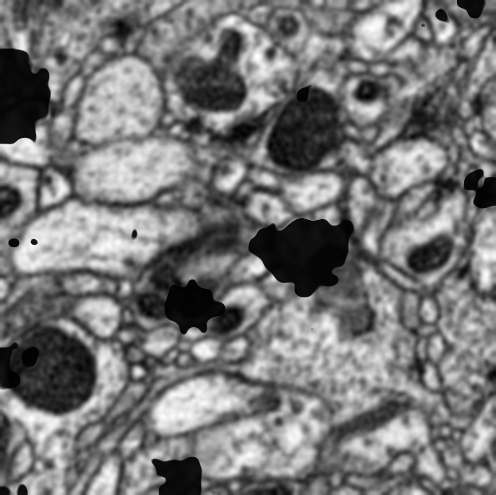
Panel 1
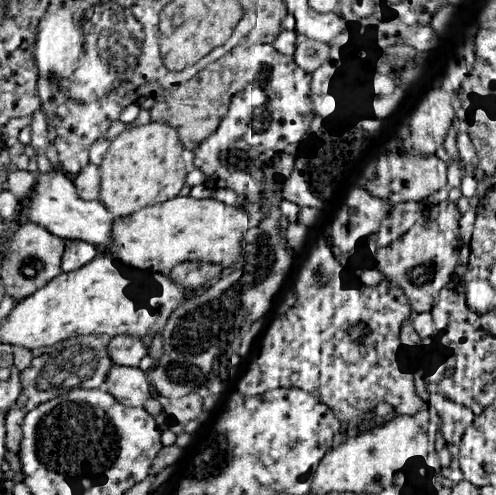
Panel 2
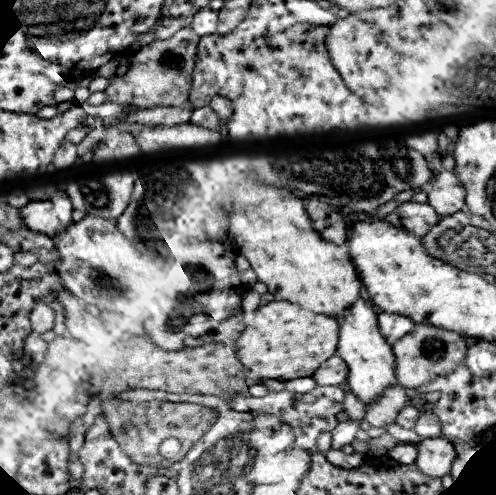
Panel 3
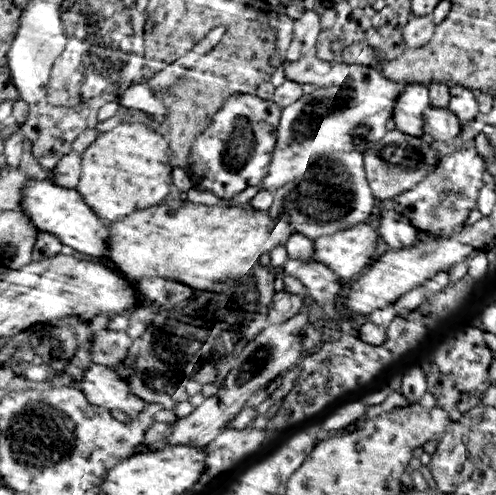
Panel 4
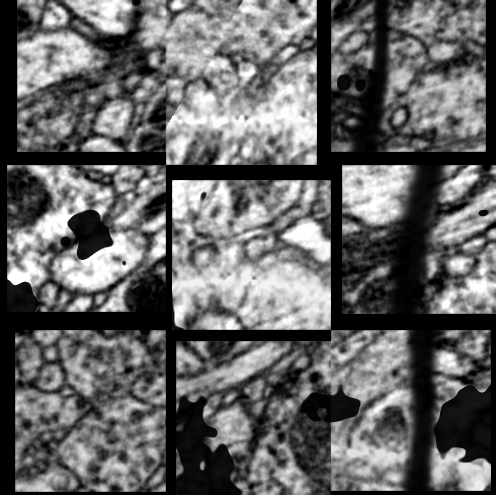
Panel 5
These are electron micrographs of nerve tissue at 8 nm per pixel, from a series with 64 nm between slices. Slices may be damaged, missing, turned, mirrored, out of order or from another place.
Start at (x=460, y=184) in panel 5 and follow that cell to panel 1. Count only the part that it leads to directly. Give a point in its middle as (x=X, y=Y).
(x=304, y=195)

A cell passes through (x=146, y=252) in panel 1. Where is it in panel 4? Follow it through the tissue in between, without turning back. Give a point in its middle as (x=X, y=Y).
(x=70, y=286)

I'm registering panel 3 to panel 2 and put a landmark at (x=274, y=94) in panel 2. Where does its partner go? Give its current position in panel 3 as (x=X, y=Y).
(x=181, y=306)

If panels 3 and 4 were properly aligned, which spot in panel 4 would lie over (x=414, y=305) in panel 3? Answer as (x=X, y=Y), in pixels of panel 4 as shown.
(x=41, y=274)

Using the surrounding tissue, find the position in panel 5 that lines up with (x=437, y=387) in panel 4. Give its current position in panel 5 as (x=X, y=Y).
(x=78, y=381)

